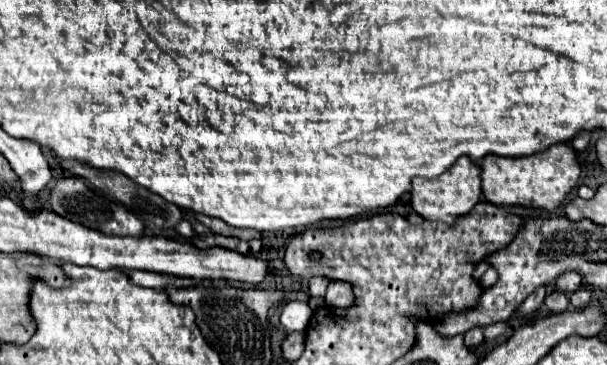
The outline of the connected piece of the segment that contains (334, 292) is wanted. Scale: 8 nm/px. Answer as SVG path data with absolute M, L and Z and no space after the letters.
M330 281L328 293L326 293L326 303L332 307L350 307L354 303L352 287L344 281Z

